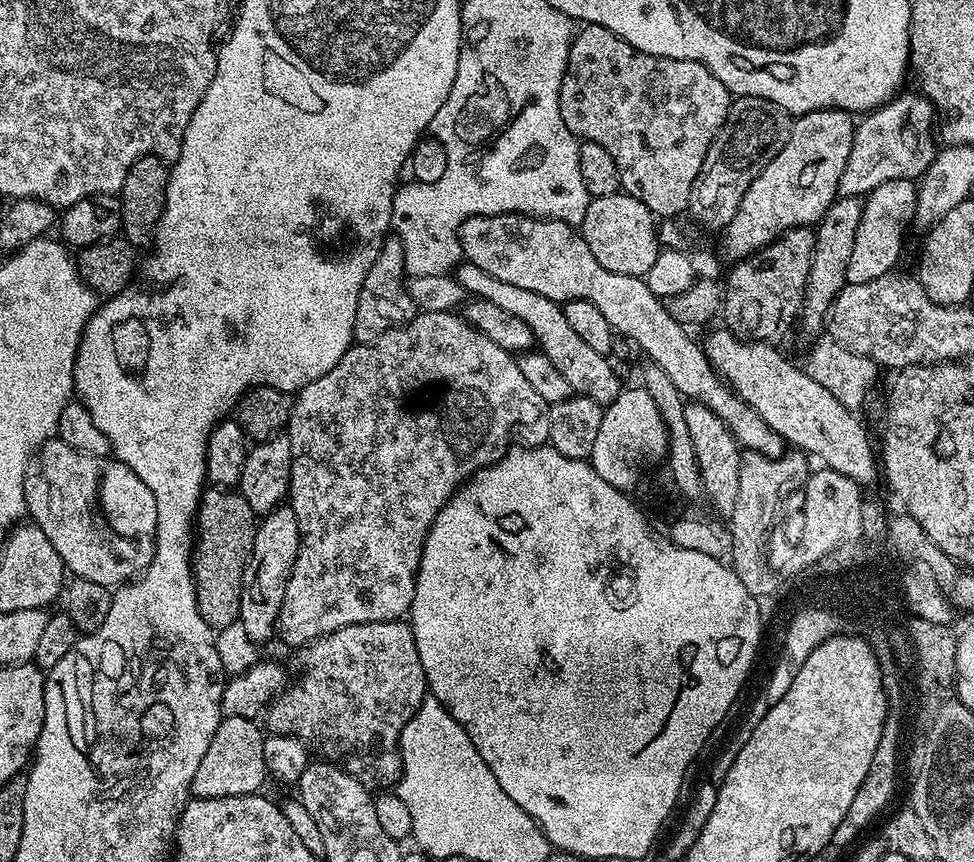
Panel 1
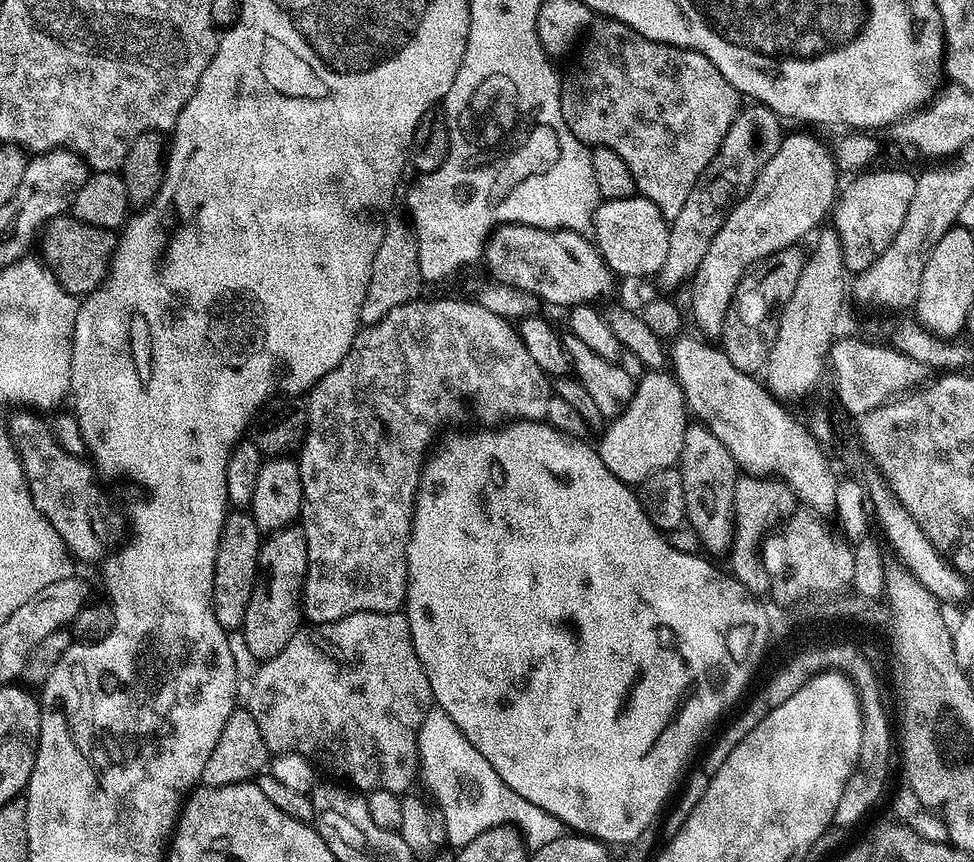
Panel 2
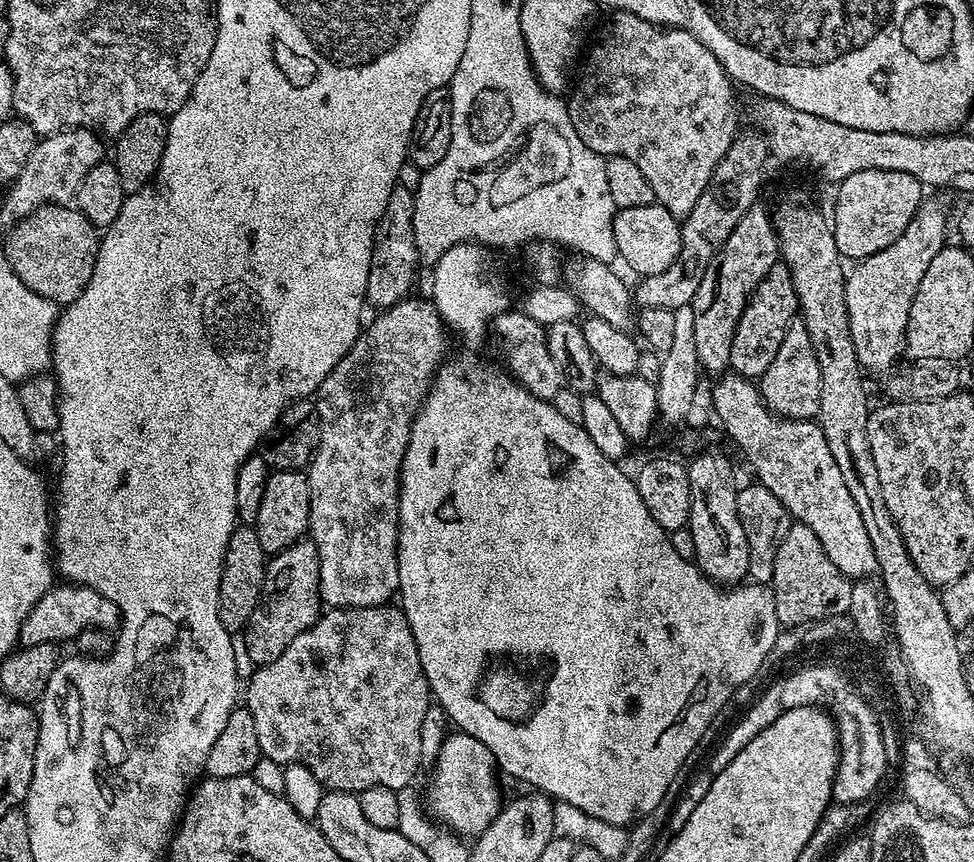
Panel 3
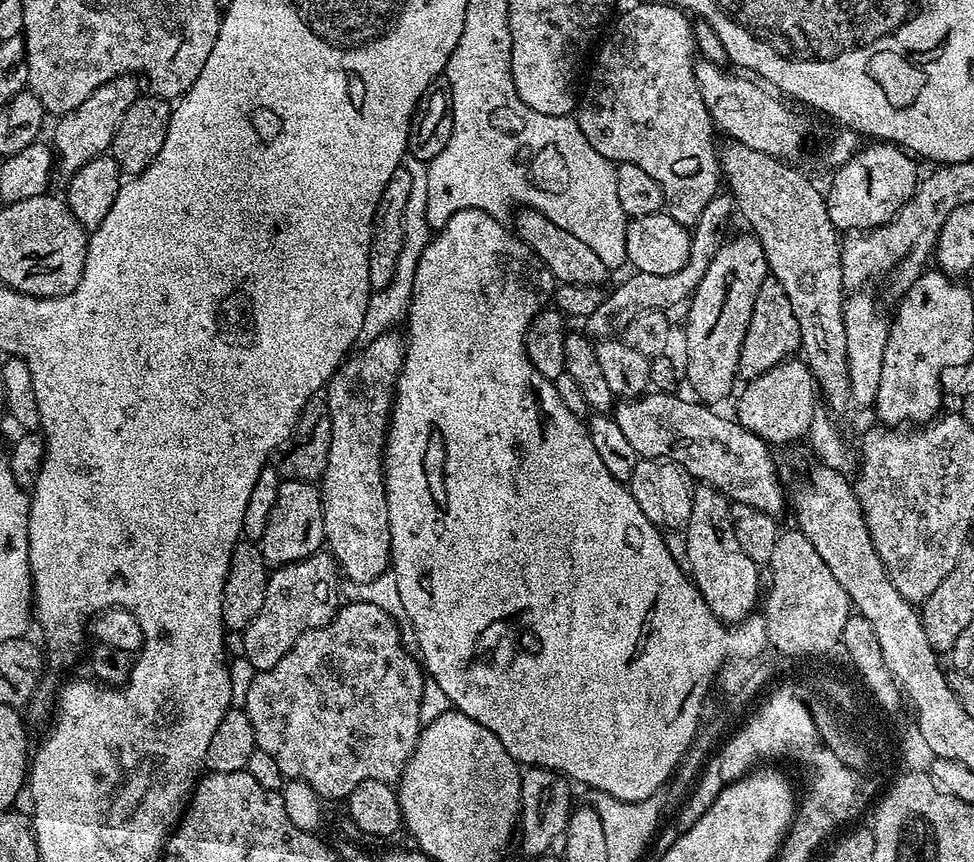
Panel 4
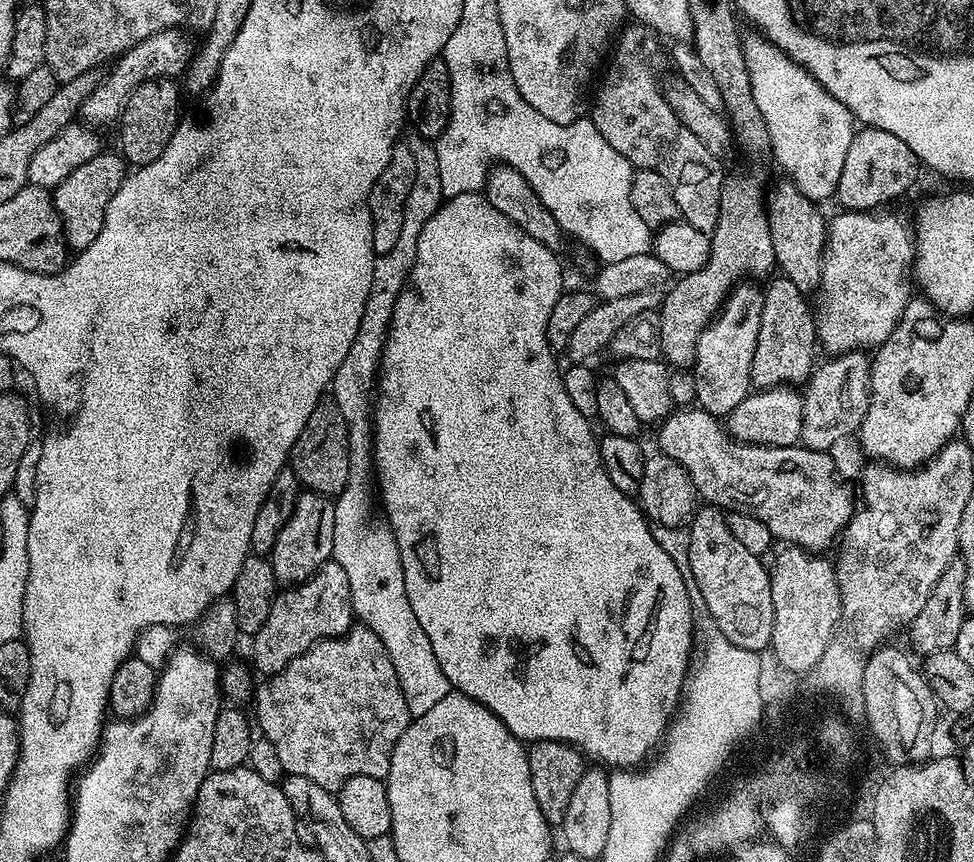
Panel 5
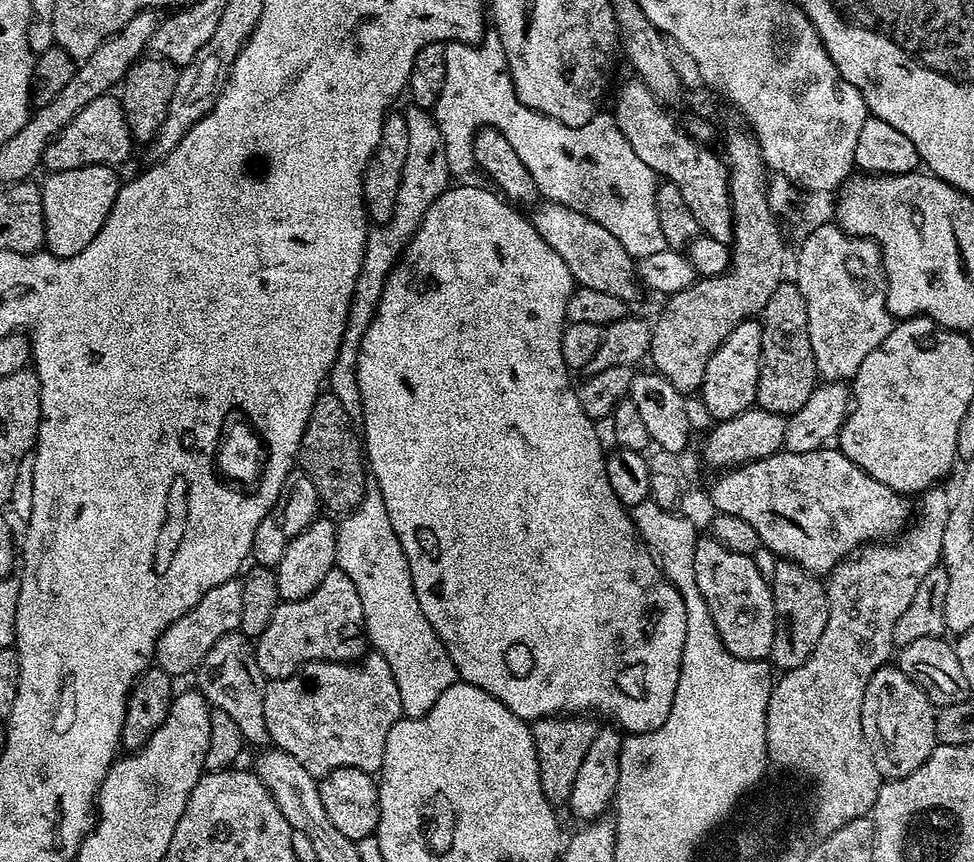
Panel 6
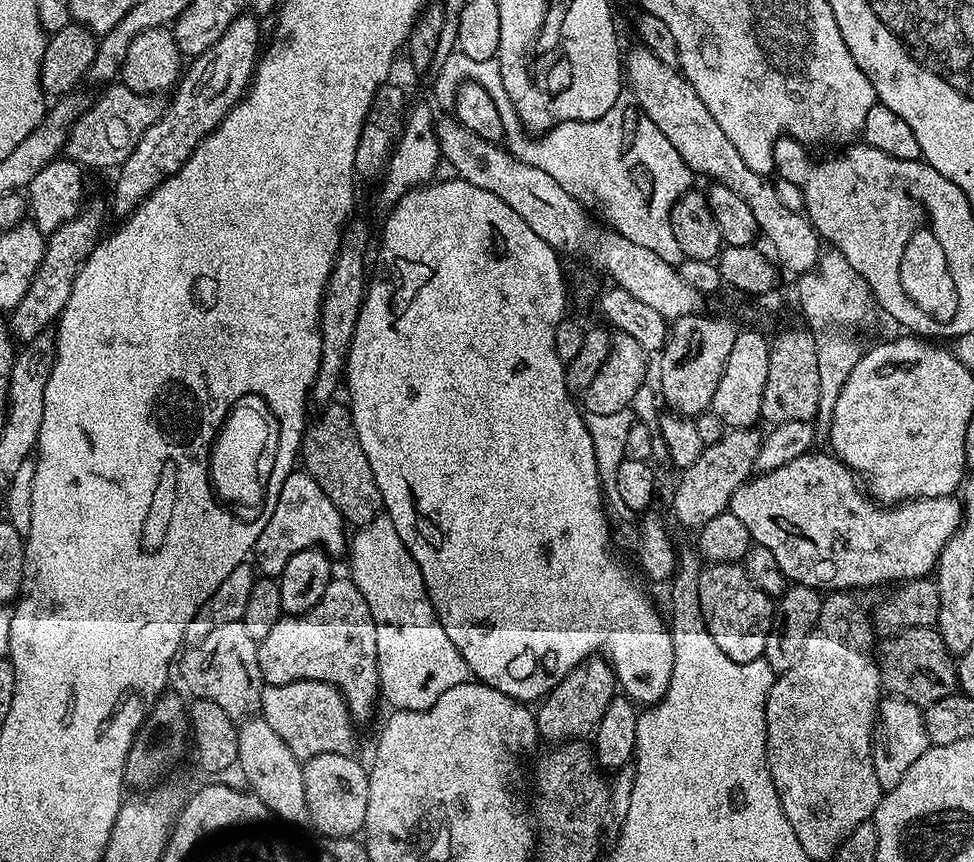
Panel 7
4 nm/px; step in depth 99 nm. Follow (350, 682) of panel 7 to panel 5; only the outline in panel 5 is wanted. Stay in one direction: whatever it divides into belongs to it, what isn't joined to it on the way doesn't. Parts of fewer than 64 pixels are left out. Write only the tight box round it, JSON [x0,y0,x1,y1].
[251,559,354,677]

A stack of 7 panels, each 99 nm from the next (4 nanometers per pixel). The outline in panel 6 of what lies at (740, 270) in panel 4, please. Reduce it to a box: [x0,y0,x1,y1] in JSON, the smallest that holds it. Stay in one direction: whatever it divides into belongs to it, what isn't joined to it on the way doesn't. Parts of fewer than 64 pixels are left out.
[698,318,762,421]

